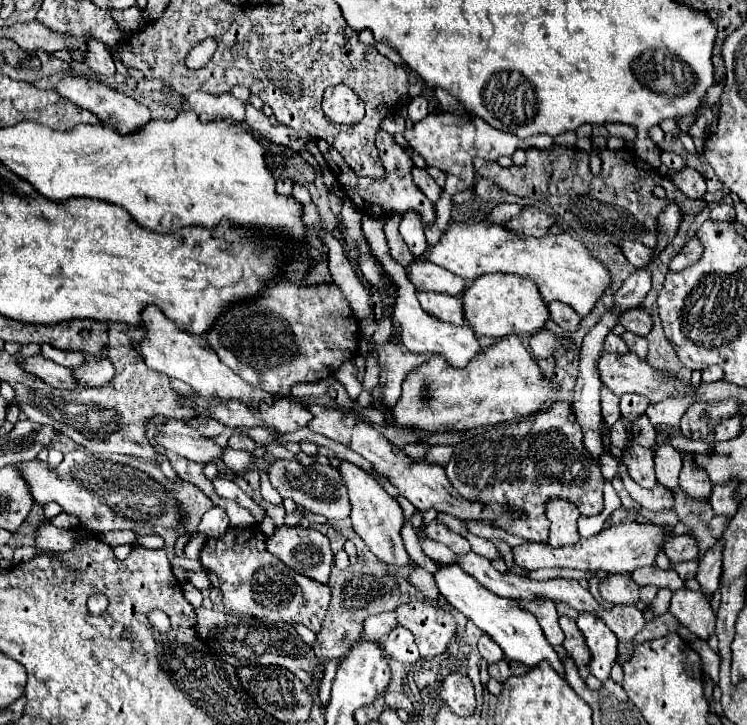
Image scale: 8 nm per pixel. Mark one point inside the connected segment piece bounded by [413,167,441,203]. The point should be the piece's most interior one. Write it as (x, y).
(422, 179)

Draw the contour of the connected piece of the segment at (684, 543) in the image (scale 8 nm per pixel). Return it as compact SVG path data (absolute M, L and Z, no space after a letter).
M683 533L667 539L665 543L665 553L671 559L671 565L681 563L681 561L693 561L699 555L699 543L693 535Z

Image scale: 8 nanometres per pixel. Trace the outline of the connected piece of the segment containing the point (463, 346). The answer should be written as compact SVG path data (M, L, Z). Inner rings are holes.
M365 217L363 219L363 233L369 237L369 243L371 247L375 249L375 253L379 255L381 263L385 265L385 269L395 277L397 281L397 287L399 287L399 299L397 299L397 305L393 309L393 323L399 325L401 329L401 341L403 345L411 351L411 353L431 353L431 355L441 355L451 367L455 369L463 369L467 367L467 363L481 353L481 345L473 333L471 327L463 325L463 327L457 327L457 325L449 325L449 323L443 323L435 317L431 317L429 313L423 313L417 297L415 297L415 287L411 285L411 281L407 281L405 277L405 269L391 257L389 253L389 247L387 247L387 241L385 241L385 235L383 235L383 223L385 219L375 219L375 217Z

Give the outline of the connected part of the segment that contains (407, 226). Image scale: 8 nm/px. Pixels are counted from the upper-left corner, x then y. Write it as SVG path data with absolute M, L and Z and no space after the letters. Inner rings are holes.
M407 213L407 217L403 217L403 221L399 225L399 231L401 231L401 237L405 239L407 247L411 249L411 253L415 257L421 257L427 243L425 243L425 231L423 231L423 225L419 221L419 215Z

